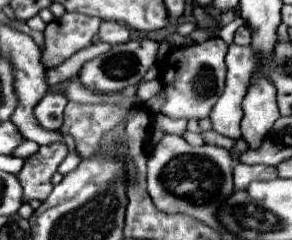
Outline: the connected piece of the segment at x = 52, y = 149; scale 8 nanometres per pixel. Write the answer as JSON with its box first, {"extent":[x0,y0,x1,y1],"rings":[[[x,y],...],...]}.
{"extent":[16,142,68,202],"rings":[[[54,142],[50,146],[40,146],[36,154],[24,160],[22,170],[16,174],[16,178],[24,188],[22,202],[30,202],[30,200],[44,202],[48,198],[48,194],[54,188],[50,178],[66,156],[68,156],[66,144]]]}

